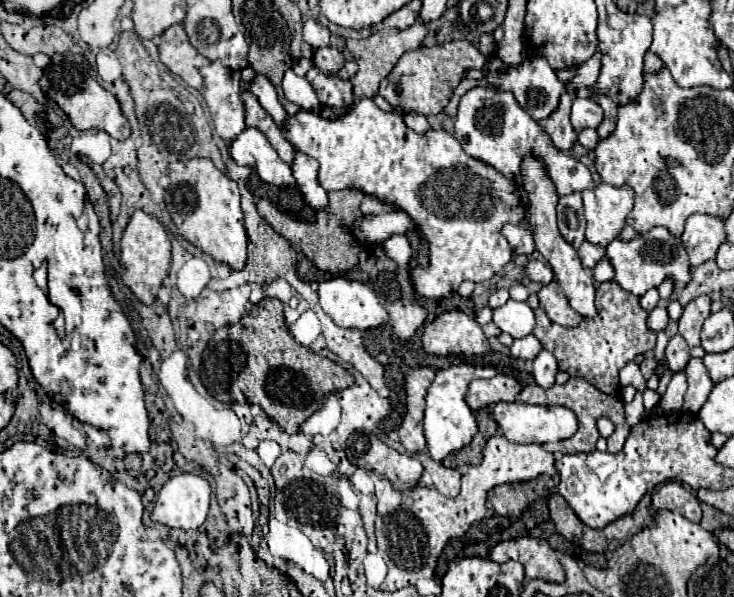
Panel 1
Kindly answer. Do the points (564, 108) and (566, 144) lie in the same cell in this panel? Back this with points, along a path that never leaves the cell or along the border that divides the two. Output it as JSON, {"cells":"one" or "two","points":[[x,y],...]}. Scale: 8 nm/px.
{"cells":"one","points":[[567,125]]}

